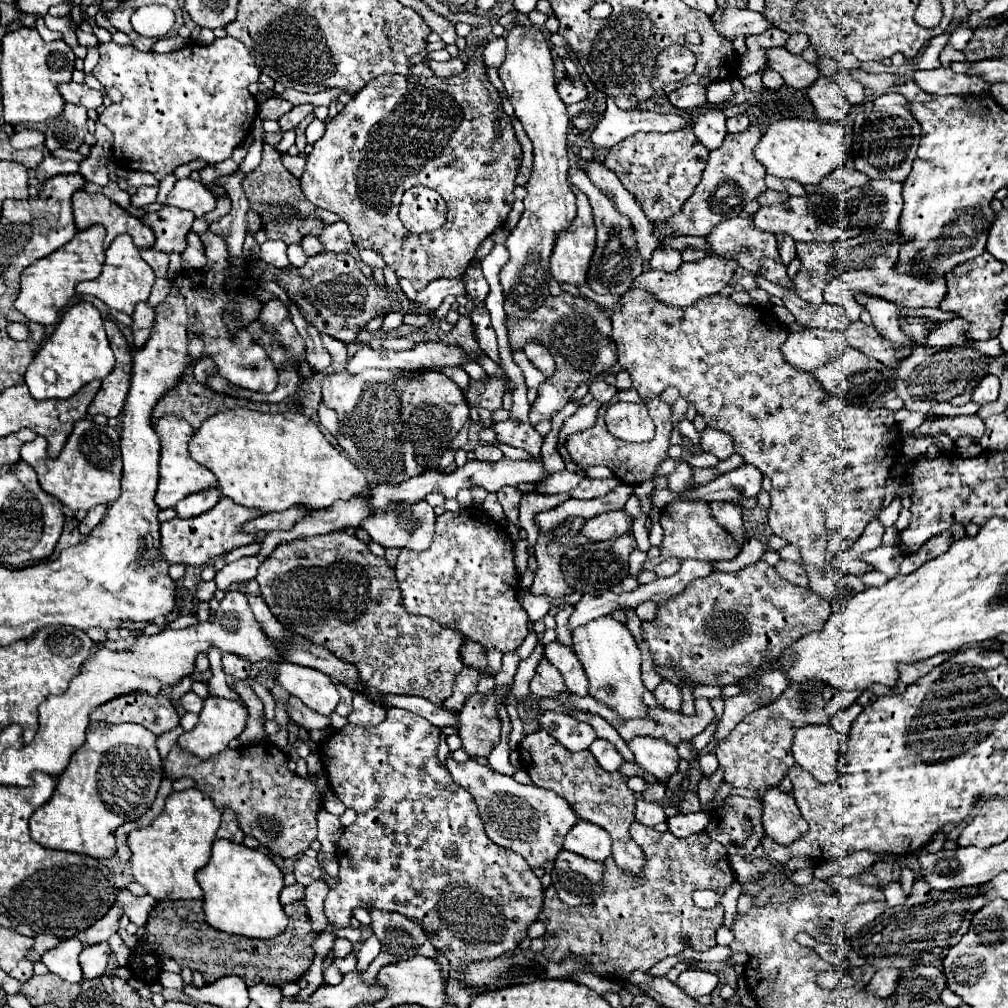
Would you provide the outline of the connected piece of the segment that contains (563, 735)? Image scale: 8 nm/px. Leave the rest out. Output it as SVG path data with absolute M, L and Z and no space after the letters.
M543 712L539 716L539 726L549 732L561 746L569 748L569 752L587 750L597 738L593 734L593 728L575 720L573 716L565 716L559 712Z

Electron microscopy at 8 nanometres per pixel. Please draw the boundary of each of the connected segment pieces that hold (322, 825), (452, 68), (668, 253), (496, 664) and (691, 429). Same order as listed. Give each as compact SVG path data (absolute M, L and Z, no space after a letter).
M325 808L319 810L317 814L317 822L319 822L319 828L317 828L317 840L321 842L321 852L325 856L331 856L337 848L337 840L343 832L341 824L339 824L339 818L329 814Z
M458 57L451 58L445 62L431 60L429 61L429 65L435 76L442 78L449 78L456 73L460 73L462 70L459 69L459 66L465 66L465 64Z
M659 246L659 248L653 252L653 258L651 258L651 268L655 268L655 270L675 272L681 264L683 264L681 252L679 252L679 250L673 250L673 248L663 248L663 246Z
M490 650L490 652L487 654L490 669L487 673L485 673L486 675L495 676L501 670L502 657L503 653L497 650Z
M681 420L679 426L677 426L677 430L679 430L685 438L691 440L691 444L693 444L693 454L699 456L699 454L701 454L701 448L699 448L699 432L695 430L695 426L693 426L689 420Z

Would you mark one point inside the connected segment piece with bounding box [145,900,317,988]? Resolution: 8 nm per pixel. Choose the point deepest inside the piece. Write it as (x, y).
(183, 933)

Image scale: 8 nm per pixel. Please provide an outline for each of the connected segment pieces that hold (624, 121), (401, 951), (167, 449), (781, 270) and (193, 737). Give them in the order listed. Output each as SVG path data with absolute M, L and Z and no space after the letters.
M607 98L607 112L597 122L597 128L591 132L591 142L595 148L611 148L613 144L633 136L635 132L671 132L671 128L681 128L685 118L679 114L661 116L641 110L625 112L617 108L615 100Z
M367 908L371 914L371 928L381 942L381 954L371 962L371 966L361 976L375 976L381 966L391 962L409 960L413 956L435 958L437 950L427 940L421 926L409 922L397 912L385 912L377 908Z
M163 416L157 426L157 436L159 436L161 450L159 460L159 480L155 494L155 504L159 508L173 508L181 498L193 494L193 492L201 492L201 490L209 490L209 488L217 488L217 480L215 476L201 464L197 464L189 450L187 444L191 440L191 436L195 434L195 430L189 426L189 422L185 422L179 416Z
M733 218L733 220L725 220L721 222L717 228L713 228L713 232L709 234L709 244L711 244L711 252L717 252L719 256L731 256L733 260L739 262L739 266L755 276L763 276L765 280L779 284L783 288L791 288L793 290L793 278L787 276L787 266L781 262L779 250L777 250L777 238L769 232L763 232L759 228L753 226L751 218Z
M209 696L199 714L199 724L179 736L179 744L195 756L207 760L219 754L237 738L247 722L247 708L237 700Z

